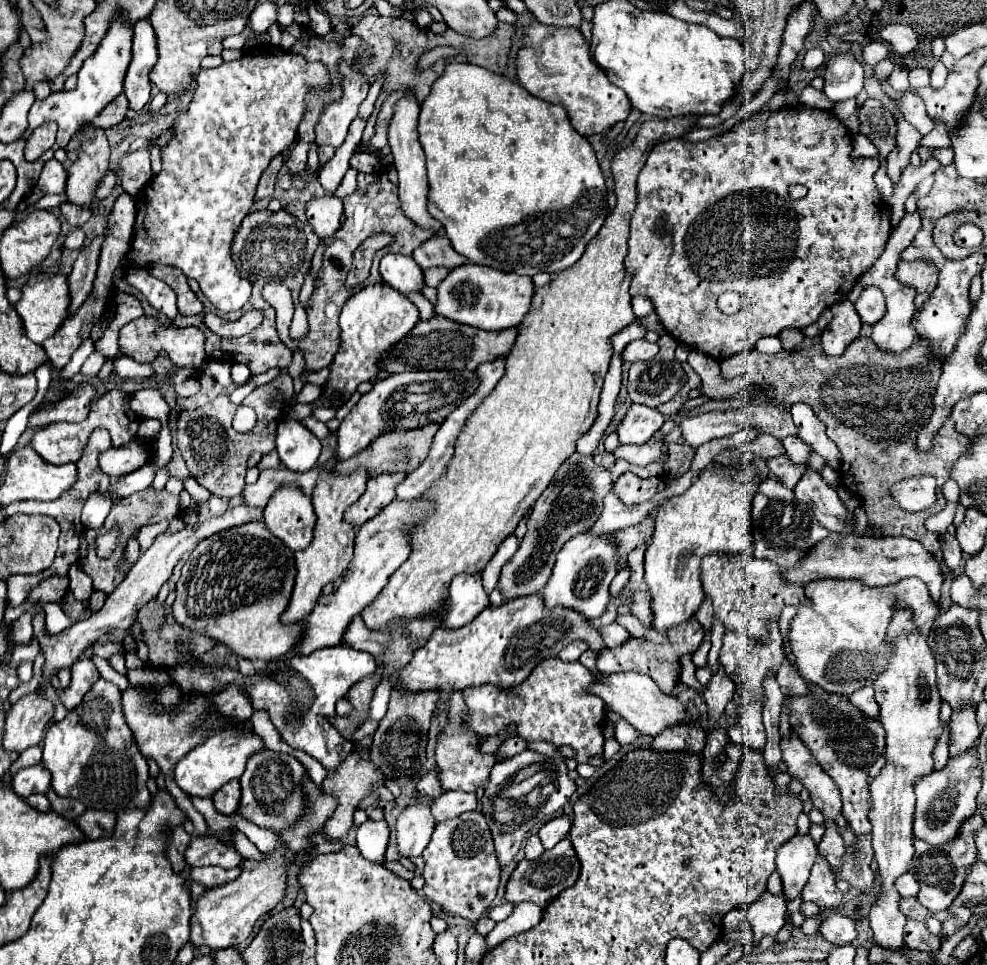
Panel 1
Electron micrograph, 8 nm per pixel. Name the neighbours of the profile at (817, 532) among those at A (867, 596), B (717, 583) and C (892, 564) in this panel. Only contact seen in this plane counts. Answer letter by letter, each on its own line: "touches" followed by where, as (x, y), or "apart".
A: apart
B: touches (765, 559)
C: touches (806, 553)

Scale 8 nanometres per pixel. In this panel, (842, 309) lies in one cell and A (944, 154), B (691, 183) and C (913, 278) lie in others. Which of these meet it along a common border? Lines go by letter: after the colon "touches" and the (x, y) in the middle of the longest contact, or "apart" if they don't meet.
A: apart
B: touches (837, 301)
C: apart

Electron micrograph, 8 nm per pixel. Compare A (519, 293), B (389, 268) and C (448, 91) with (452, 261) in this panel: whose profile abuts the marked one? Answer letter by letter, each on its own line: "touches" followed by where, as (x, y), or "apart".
A: touches (459, 265)
B: touches (417, 263)
C: touches (456, 249)

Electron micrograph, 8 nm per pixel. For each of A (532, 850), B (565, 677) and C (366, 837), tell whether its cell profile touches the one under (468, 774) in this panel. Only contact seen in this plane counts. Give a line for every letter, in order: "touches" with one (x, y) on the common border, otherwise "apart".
A: apart
B: touches (468, 717)
C: apart

